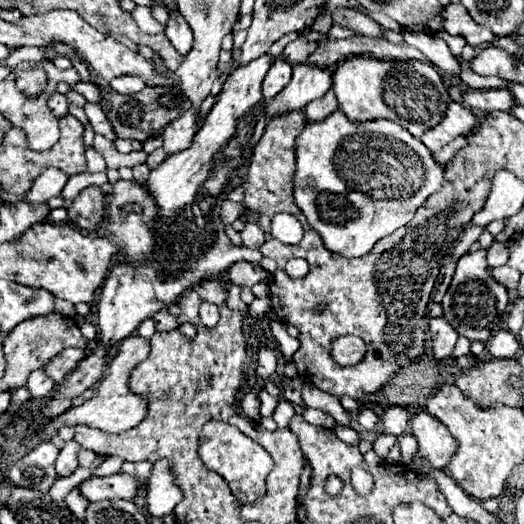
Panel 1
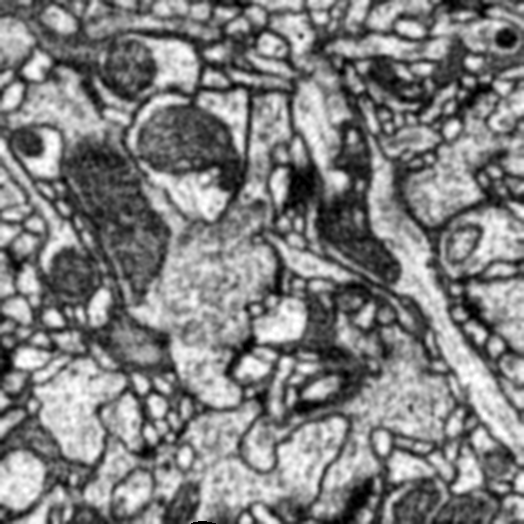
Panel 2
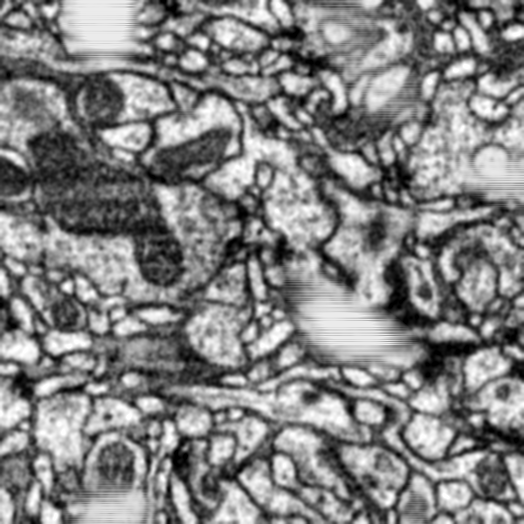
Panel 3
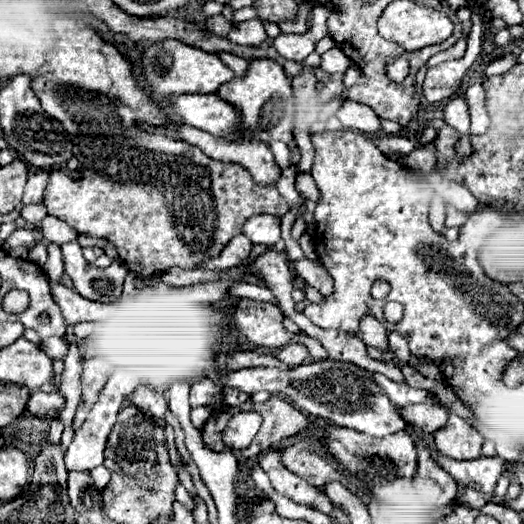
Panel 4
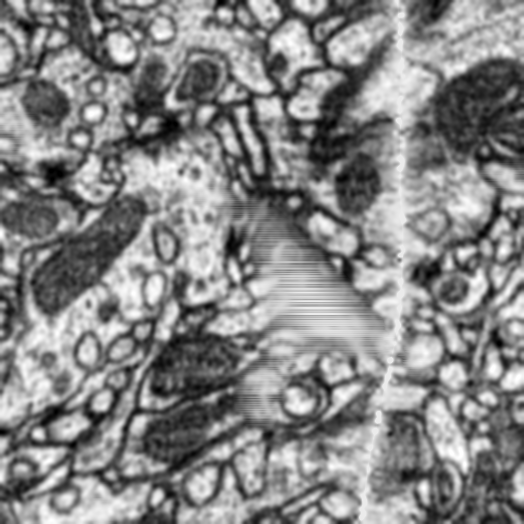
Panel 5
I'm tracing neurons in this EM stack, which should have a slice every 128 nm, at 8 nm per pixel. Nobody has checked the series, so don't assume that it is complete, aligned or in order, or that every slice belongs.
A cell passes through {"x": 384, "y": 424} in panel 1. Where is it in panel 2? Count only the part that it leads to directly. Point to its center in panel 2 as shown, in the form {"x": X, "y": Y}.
{"x": 142, "y": 384}

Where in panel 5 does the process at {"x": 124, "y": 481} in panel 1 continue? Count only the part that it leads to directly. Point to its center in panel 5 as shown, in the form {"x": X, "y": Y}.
{"x": 158, "y": 443}

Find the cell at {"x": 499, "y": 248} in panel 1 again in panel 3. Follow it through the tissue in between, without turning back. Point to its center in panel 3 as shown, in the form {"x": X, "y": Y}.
{"x": 18, "y": 269}

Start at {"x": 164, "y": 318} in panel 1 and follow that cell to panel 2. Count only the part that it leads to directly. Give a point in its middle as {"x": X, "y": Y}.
{"x": 386, "y": 315}

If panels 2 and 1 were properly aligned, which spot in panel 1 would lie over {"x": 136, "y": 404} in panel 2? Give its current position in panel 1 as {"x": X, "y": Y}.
{"x": 413, "y": 433}

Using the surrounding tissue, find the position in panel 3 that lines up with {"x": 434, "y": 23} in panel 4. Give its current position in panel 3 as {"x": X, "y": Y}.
{"x": 374, "y": 26}

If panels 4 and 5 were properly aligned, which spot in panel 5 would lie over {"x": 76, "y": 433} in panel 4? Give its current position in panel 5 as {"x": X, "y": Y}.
{"x": 461, "y": 442}

